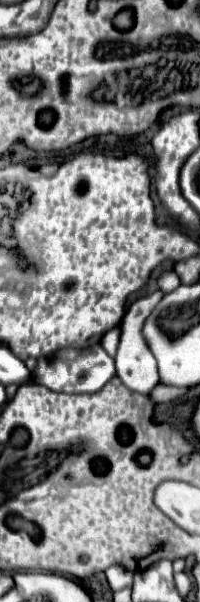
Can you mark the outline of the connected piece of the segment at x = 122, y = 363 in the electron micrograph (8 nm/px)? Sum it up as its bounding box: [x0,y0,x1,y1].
[116,291,162,395]

